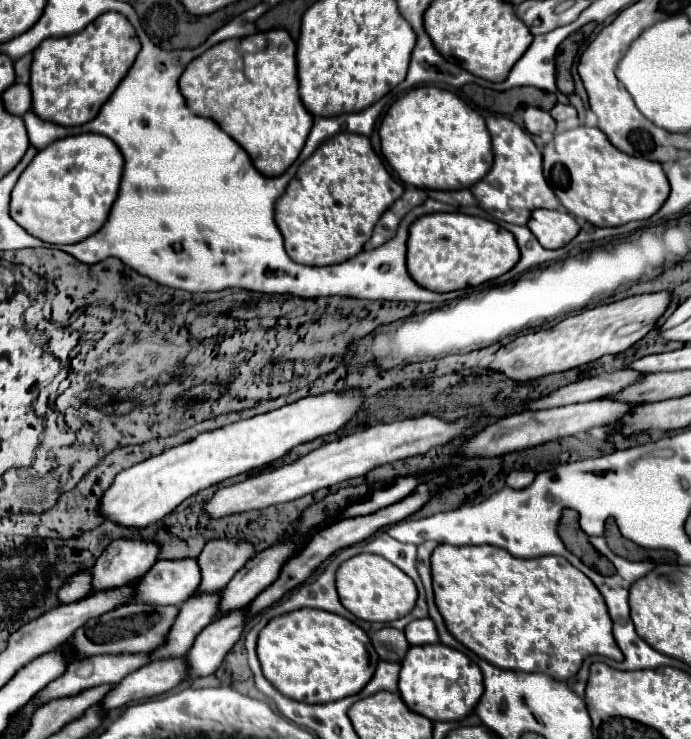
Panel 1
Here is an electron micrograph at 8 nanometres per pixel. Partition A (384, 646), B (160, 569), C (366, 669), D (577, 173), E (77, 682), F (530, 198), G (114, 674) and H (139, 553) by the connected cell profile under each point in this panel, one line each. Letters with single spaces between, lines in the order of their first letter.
A
B
C
D
E G
F
H

